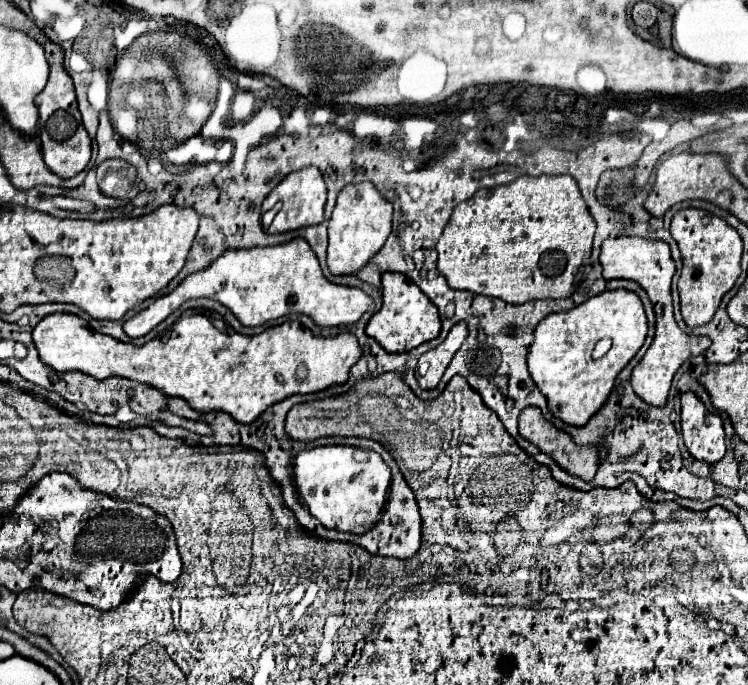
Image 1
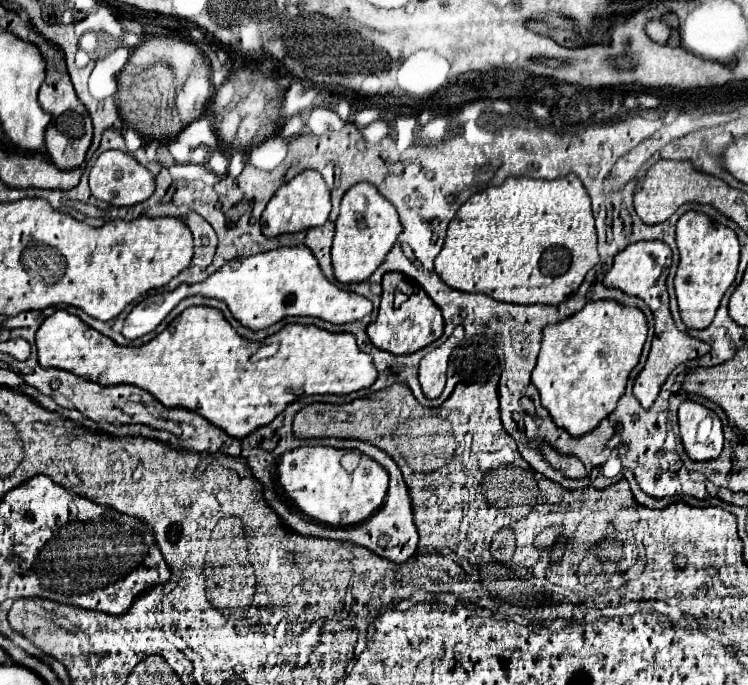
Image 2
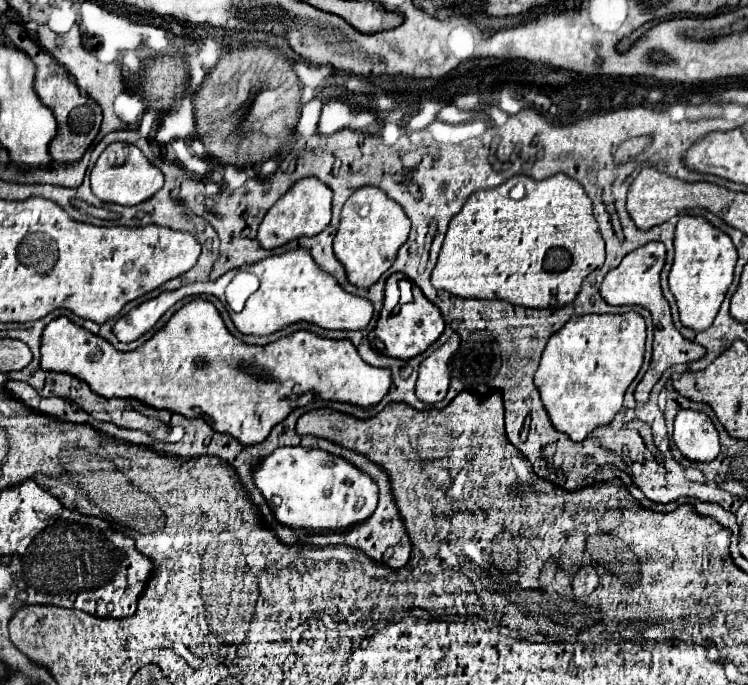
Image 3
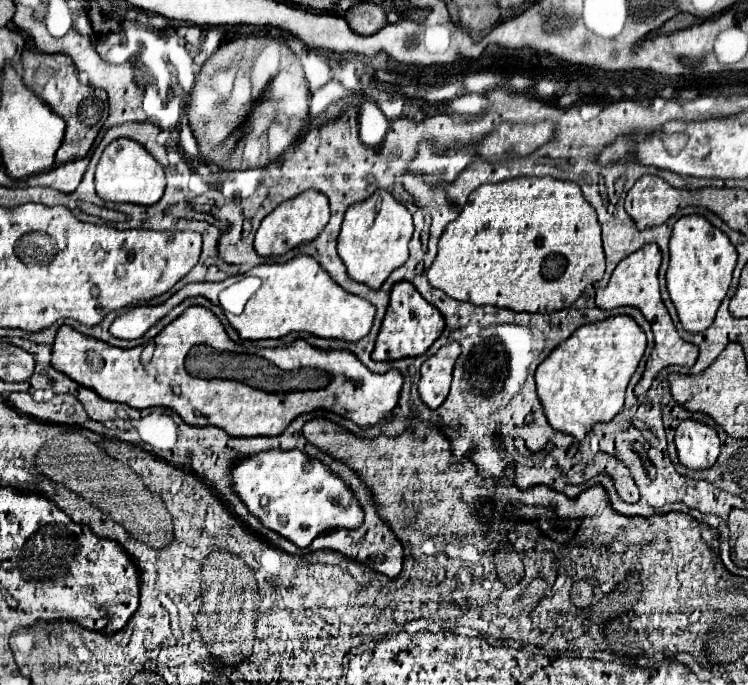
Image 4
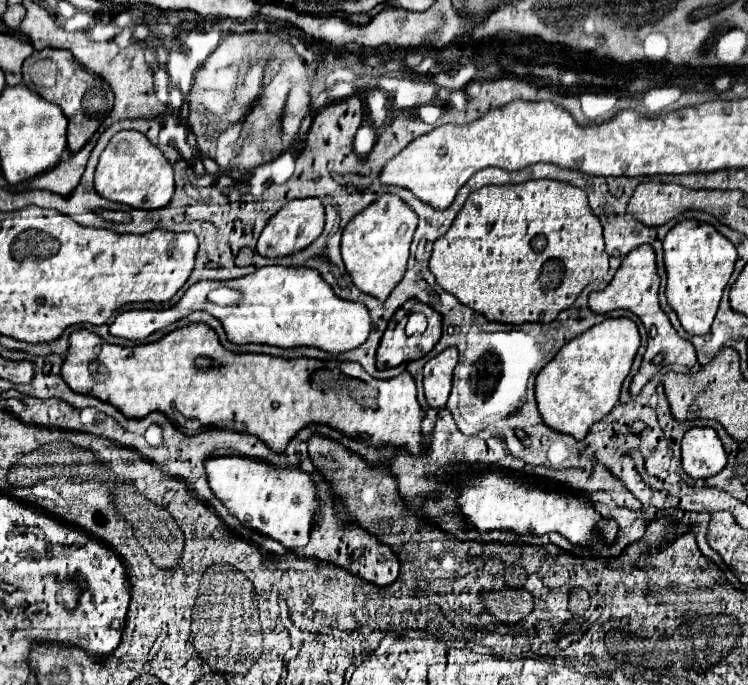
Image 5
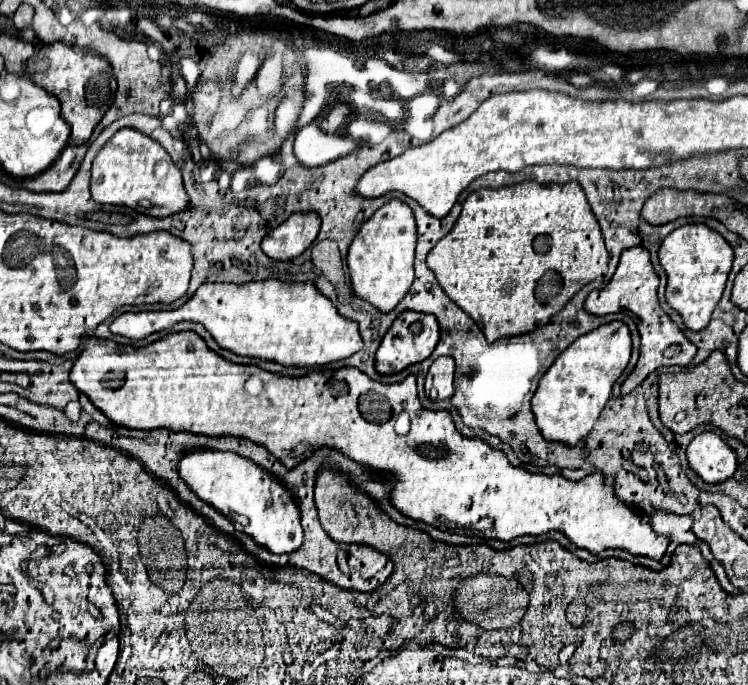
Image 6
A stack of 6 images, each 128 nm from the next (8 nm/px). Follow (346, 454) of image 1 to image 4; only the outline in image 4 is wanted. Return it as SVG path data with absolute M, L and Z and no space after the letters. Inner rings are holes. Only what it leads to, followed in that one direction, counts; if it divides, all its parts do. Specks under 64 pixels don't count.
M266 450L266 452L254 454L250 458L244 458L232 470L232 484L234 484L236 494L248 506L248 510L254 516L258 516L264 526L282 534L284 538L294 542L298 548L306 548L316 536L320 536L328 530L358 528L364 522L364 510L362 510L358 498L354 496L354 492L346 486L344 478L340 474L332 472L330 468L326 468L320 460L310 458L302 450L288 450L288 452L286 450ZM262 496L268 498L266 508L260 506Z

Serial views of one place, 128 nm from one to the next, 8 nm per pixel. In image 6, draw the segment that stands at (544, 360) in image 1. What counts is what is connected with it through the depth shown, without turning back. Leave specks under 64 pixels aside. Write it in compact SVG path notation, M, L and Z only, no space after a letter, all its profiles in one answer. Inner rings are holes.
M608 322L592 332L576 338L540 378L532 396L532 412L536 424L546 440L576 446L598 420L606 402L610 400L612 386L624 372L632 352L632 336L624 322Z

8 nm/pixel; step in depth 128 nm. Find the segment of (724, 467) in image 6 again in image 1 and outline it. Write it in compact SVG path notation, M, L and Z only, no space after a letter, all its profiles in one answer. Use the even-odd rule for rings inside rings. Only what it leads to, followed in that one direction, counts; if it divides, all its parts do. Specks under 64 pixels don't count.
M694 392L682 394L680 415L681 434L688 452L708 464L722 460L726 446L720 417L709 413Z

